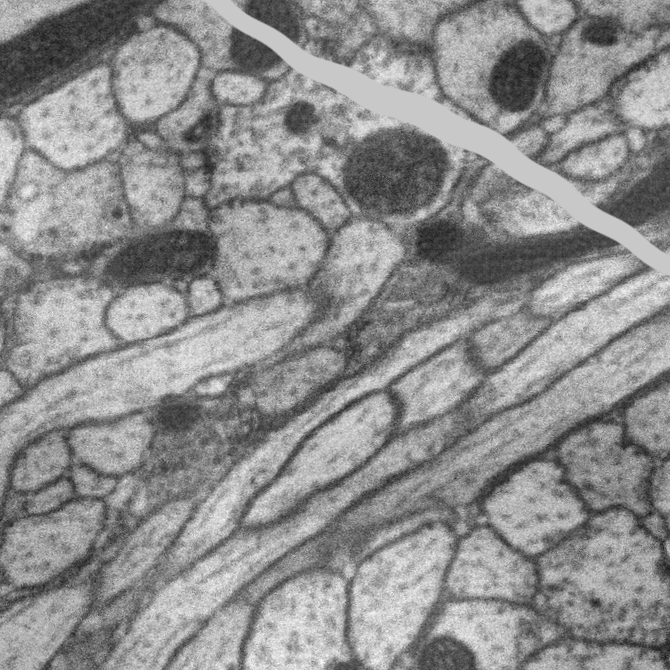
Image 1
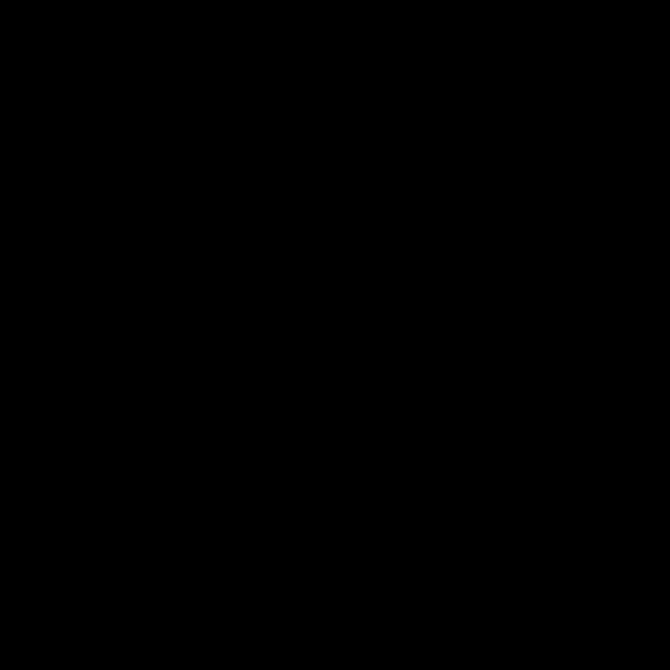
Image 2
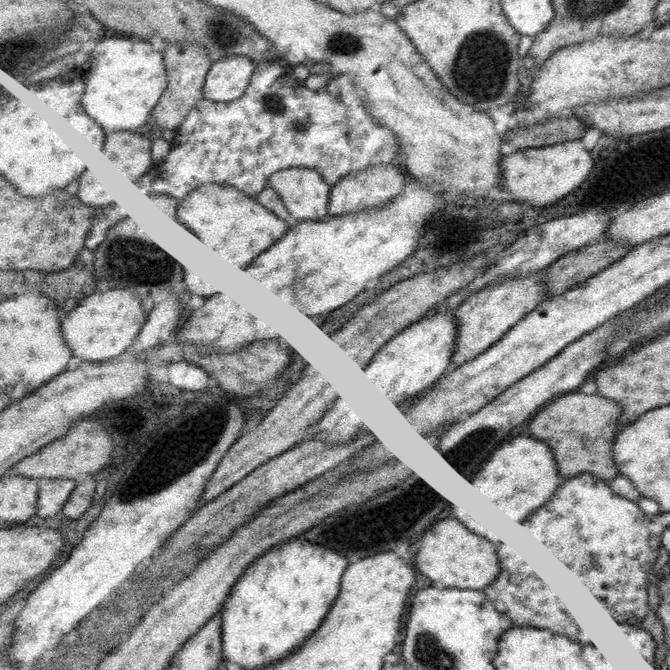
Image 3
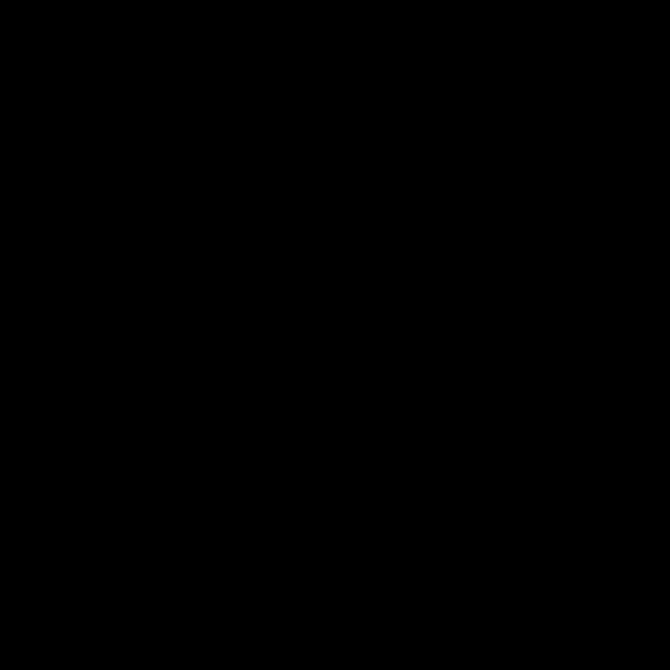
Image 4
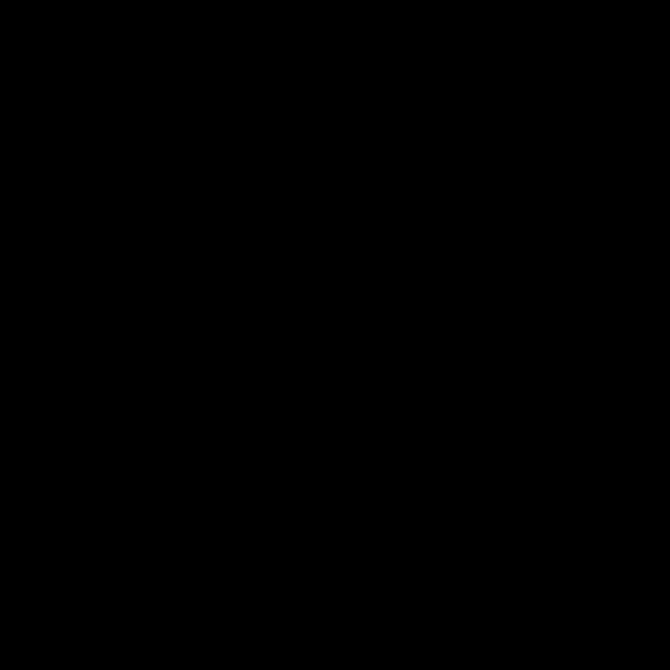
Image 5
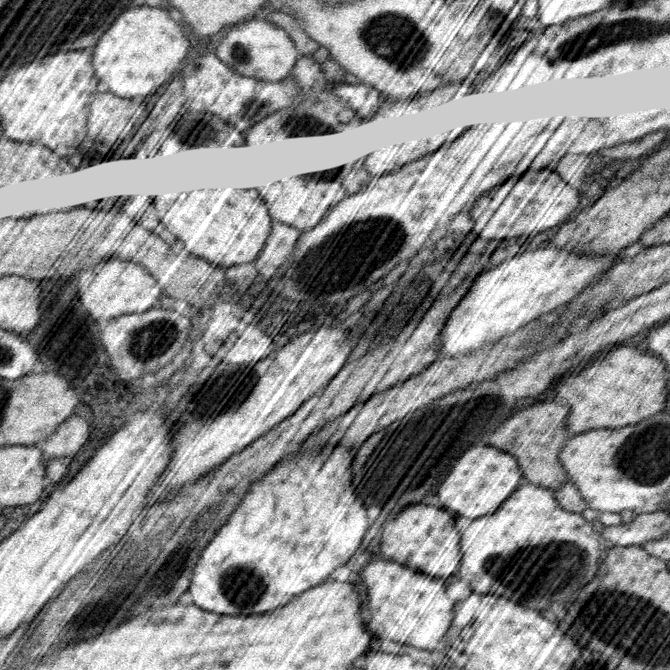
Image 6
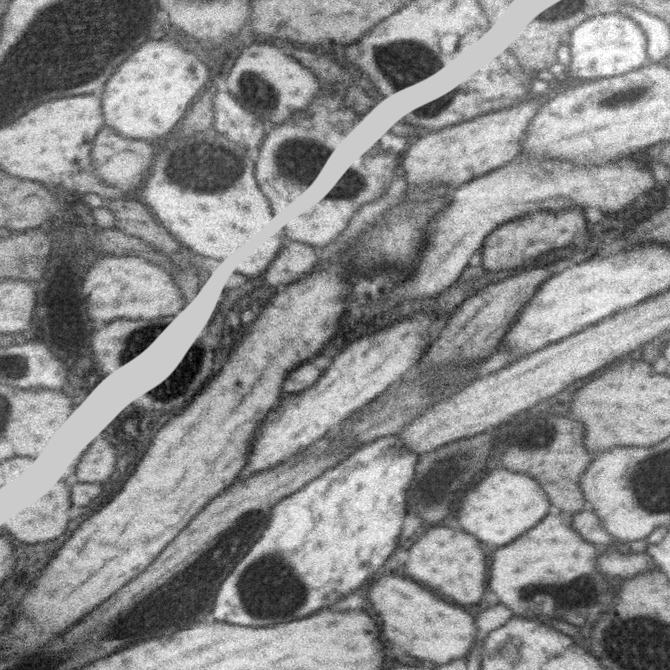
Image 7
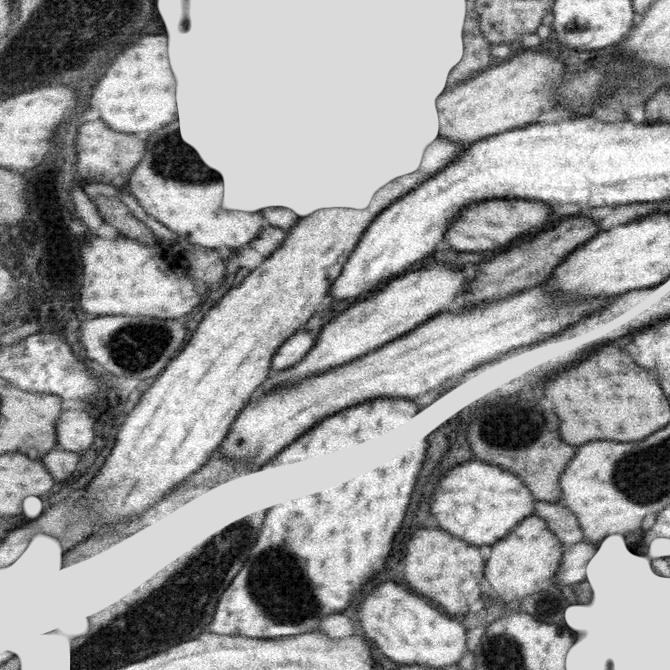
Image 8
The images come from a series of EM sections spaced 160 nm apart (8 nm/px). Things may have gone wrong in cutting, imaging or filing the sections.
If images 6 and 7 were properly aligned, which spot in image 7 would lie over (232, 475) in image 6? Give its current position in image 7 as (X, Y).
(263, 498)

